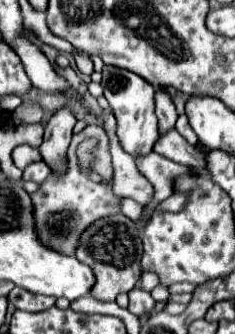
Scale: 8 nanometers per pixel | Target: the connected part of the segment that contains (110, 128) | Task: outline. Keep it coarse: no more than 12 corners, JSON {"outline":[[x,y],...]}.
{"outline":[[104,111],[114,167],[114,195],[140,205],[152,199],[152,185],[122,151],[116,119]]}

